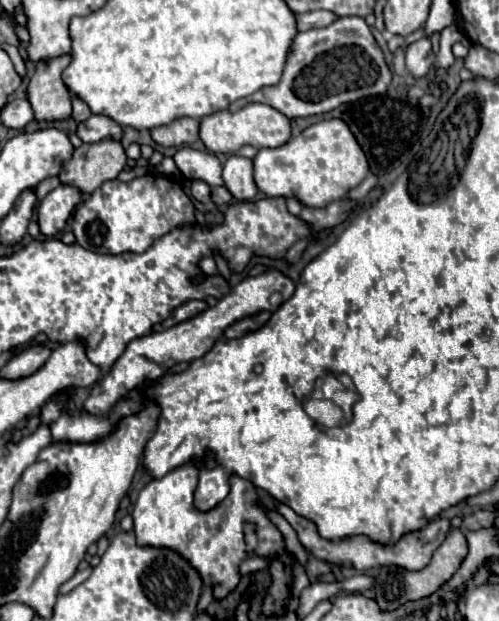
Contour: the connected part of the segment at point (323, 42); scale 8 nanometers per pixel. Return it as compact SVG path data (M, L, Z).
M341 16L331 26L299 32L289 48L281 82L233 102L229 110L237 112L249 102L259 102L269 104L271 108L283 112L287 118L295 120L325 114L341 104L357 102L367 96L385 94L389 82L391 72L365 18Z

